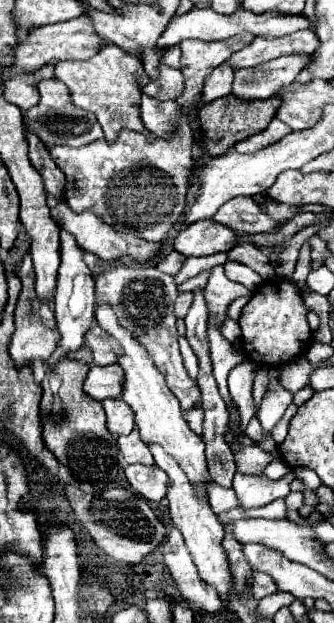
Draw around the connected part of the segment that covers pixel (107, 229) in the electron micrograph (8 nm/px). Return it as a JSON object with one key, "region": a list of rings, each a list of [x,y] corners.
{"region":[[[59,201],[59,203],[51,209],[51,217],[55,219],[55,223],[57,223],[61,229],[69,231],[69,233],[75,237],[77,245],[79,245],[83,251],[91,251],[91,253],[95,253],[97,257],[101,257],[103,261],[115,261],[115,259],[119,259],[119,257],[123,257],[123,255],[131,255],[131,257],[137,259],[137,261],[147,261],[147,259],[151,259],[151,257],[161,249],[161,243],[149,243],[149,241],[145,241],[145,239],[141,239],[141,237],[135,237],[135,235],[131,235],[131,233],[117,231],[115,227],[107,225],[99,215],[95,215],[95,213],[91,213],[91,211],[75,213],[75,211],[71,211],[71,207],[69,207],[65,201]]]}

